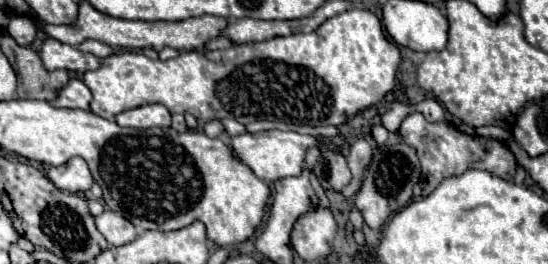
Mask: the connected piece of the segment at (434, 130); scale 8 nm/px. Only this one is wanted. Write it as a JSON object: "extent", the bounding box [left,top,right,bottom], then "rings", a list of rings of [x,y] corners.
{"extent":[400,112,516,194],"rings":[[[412,112],[402,120],[400,138],[406,144],[414,146],[418,152],[418,158],[422,164],[422,180],[424,180],[422,192],[424,194],[430,194],[444,178],[462,174],[464,170],[468,170],[472,166],[480,166],[482,170],[488,170],[488,172],[500,176],[502,180],[512,180],[514,172],[516,172],[516,158],[504,142],[484,138],[484,136],[470,136],[470,134],[464,134],[458,128],[454,128],[452,124],[444,124],[444,122],[432,124],[420,112]]]}

